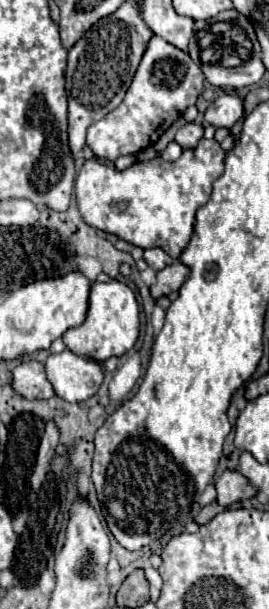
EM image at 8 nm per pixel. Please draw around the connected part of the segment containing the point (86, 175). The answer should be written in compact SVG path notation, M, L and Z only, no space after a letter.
M201 138L195 148L183 150L183 154L175 162L165 162L157 156L147 162L135 162L131 168L127 168L123 172L117 172L115 168L97 162L97 158L85 160L83 168L79 170L79 174L75 178L75 196L77 196L79 212L81 212L83 220L93 228L115 234L139 248L157 248L159 246L173 260L177 260L193 236L195 212L203 204L207 204L207 200L213 192L213 182L225 170L225 164L223 164L225 156L227 156L227 152L221 148L221 144L217 140Z

